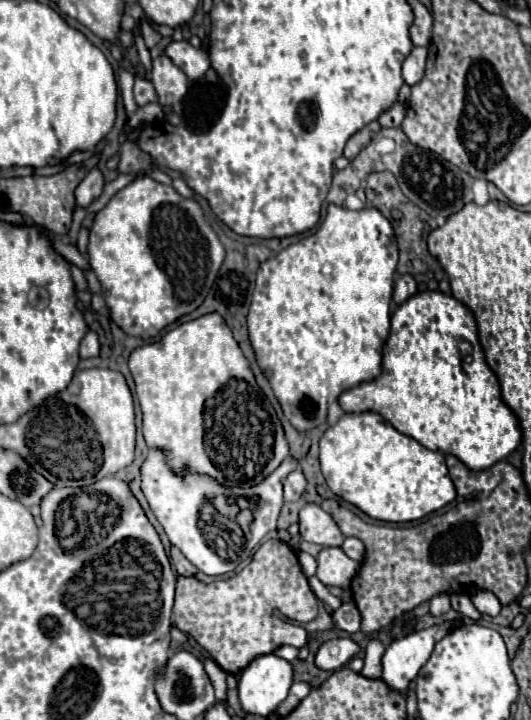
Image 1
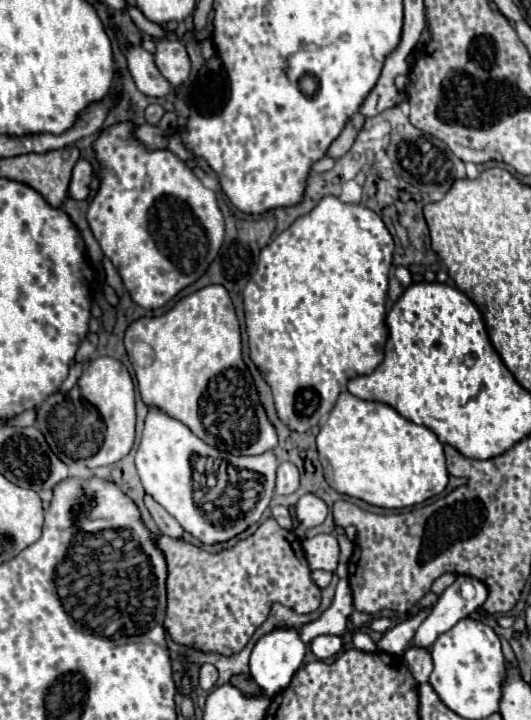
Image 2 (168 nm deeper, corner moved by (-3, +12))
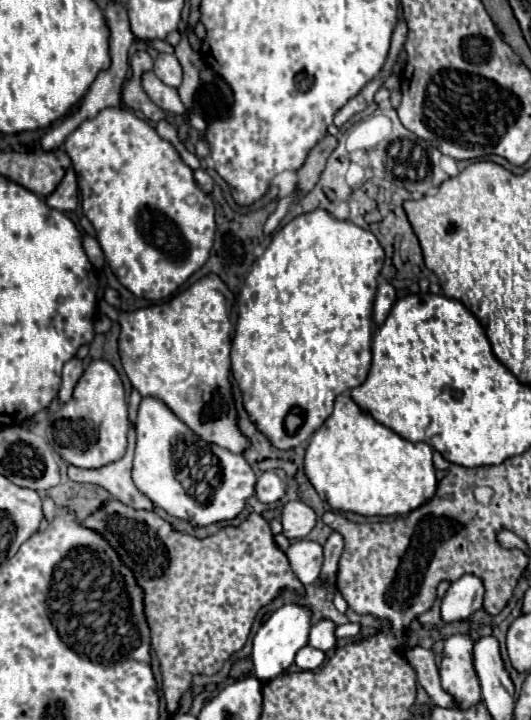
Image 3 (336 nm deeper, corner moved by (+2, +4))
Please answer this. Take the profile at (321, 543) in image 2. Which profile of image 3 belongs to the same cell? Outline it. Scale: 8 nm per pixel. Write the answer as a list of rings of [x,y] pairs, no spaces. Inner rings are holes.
[[[297,540],[287,548],[289,564],[303,584],[313,584],[321,572],[323,548],[311,540]]]

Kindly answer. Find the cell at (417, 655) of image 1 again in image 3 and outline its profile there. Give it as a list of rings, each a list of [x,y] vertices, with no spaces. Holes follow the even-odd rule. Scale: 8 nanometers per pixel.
[[[465,574],[459,580],[451,584],[447,590],[443,604],[441,604],[441,616],[447,622],[459,622],[467,620],[475,610],[483,606],[483,582],[475,574]]]

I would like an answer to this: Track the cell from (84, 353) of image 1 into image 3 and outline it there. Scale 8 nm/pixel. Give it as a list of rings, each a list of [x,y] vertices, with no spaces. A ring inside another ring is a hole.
[[[71,358],[65,368],[63,368],[63,376],[61,376],[61,388],[59,388],[59,394],[57,394],[57,400],[63,404],[71,398],[73,394],[73,388],[77,384],[77,380],[81,378],[83,374],[83,364],[79,358]]]

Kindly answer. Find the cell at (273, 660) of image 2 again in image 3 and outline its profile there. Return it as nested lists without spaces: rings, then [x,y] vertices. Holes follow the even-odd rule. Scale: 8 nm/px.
[[[283,604],[281,608],[277,608],[253,638],[251,656],[255,664],[255,676],[261,682],[269,682],[279,674],[283,674],[293,664],[293,656],[297,654],[297,650],[309,642],[309,630],[311,630],[311,608],[301,604]]]

